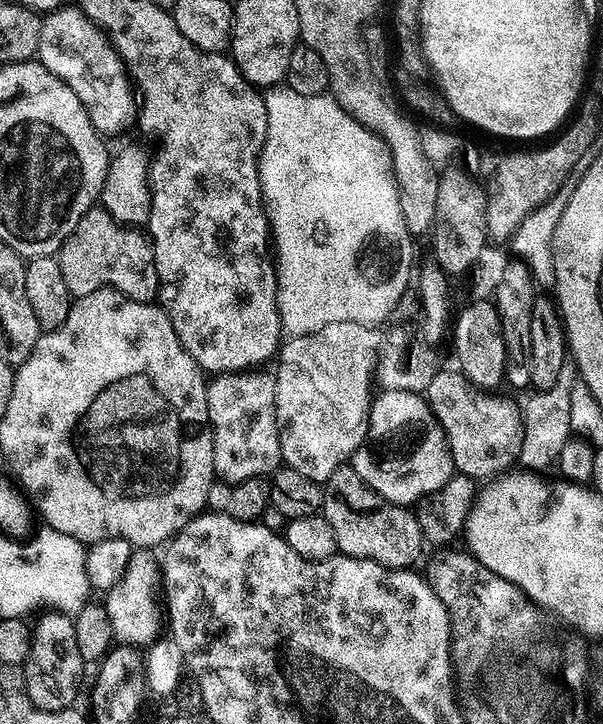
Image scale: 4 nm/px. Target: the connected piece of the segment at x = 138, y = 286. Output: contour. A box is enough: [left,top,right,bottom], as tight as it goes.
[58,206,160,304]

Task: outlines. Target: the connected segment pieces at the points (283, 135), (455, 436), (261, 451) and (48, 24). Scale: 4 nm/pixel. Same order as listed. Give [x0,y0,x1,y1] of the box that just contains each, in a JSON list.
[[260,86,414,338],[426,370,524,482],[207,371,283,484],[36,6,138,138]]

